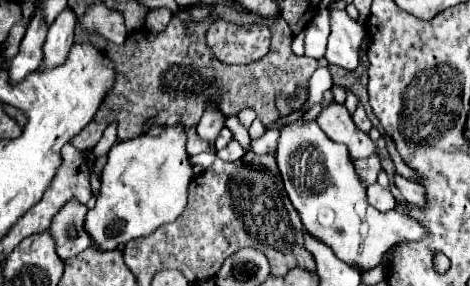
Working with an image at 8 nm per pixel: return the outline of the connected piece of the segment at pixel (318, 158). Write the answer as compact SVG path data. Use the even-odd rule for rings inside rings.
M298 120L282 126L276 160L284 188L304 228L314 238L328 244L340 260L356 264L360 270L370 270L382 262L390 246L406 240L422 240L426 236L426 228L410 220L410 216L396 210L378 212L368 204L366 186L358 180L346 146L332 142L316 122L302 124L302 120Z

